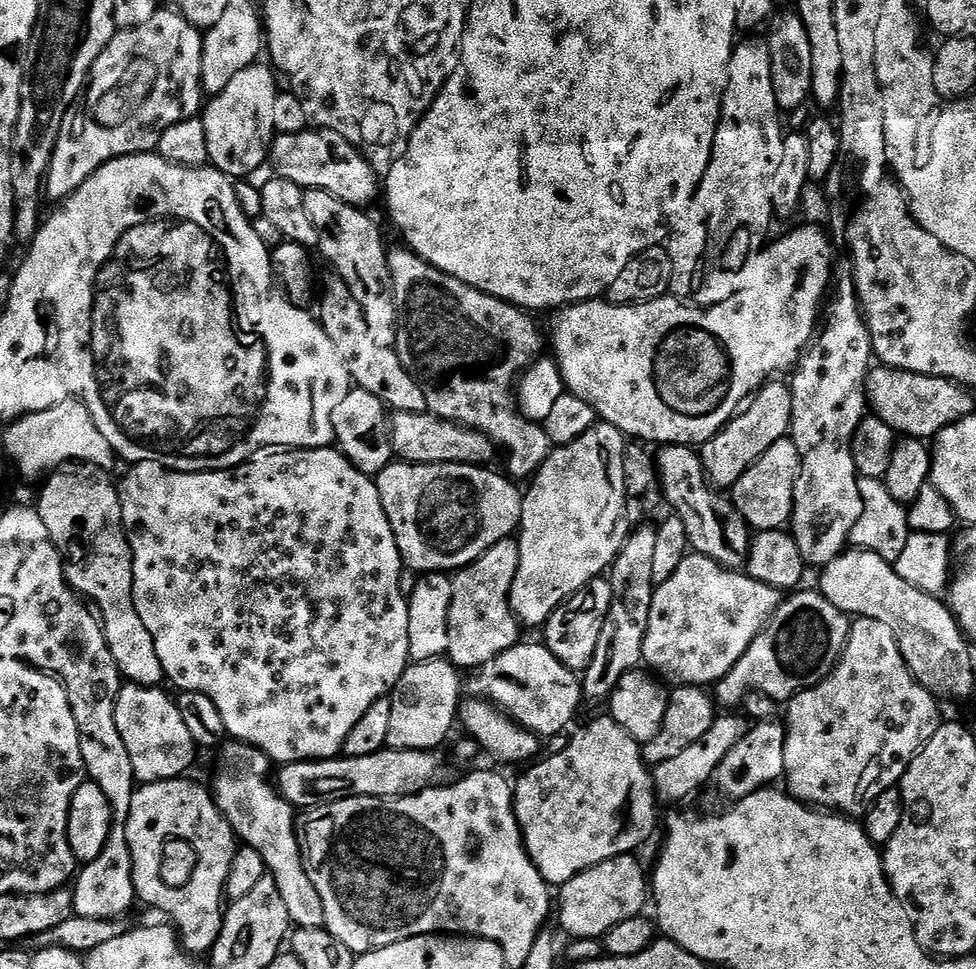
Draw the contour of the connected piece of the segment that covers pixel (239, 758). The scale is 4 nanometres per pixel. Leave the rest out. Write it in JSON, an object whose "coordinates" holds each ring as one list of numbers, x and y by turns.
{"coordinates":[[229,739,218,749,220,757,216,760,216,781,210,784,210,791,216,801,220,813,228,819,232,831,247,847,258,850,262,854,267,875,274,877,278,886,278,894,282,894,282,902,288,911,289,921,296,928,322,928,328,920,328,906,321,894,315,889,304,868,304,854,301,849,301,838,298,835,298,812,289,804,285,796,280,795,277,785,268,781,268,775,274,772,273,761,266,753,240,740]]}

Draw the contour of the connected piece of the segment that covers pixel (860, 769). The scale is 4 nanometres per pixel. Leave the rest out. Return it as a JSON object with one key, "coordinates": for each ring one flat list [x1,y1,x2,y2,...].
{"coordinates":[[865,616,852,620,848,644,836,669,821,684,799,692,787,701,786,766,787,791,803,804,831,810,853,818,863,817,868,807,886,790,897,787,910,762,934,738,940,728,941,701,918,683,902,658,898,638,883,622]]}

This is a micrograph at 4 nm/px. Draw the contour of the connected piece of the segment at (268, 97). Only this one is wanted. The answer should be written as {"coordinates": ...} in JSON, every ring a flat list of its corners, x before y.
{"coordinates":[[254,63,241,70,226,90,207,101,202,112,206,126,206,150,211,167,222,174,247,178,269,159,272,141,277,135,274,126,274,102,278,95,275,75,277,73,267,63]]}

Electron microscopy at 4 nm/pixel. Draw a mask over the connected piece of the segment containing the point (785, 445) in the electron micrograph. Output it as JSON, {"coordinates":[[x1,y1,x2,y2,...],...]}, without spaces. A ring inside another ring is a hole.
{"coordinates":[[790,438,774,442,758,462,754,462,730,489,730,499,736,511,742,514,749,529,756,532,775,532,791,521,796,479,800,477,798,446]]}

